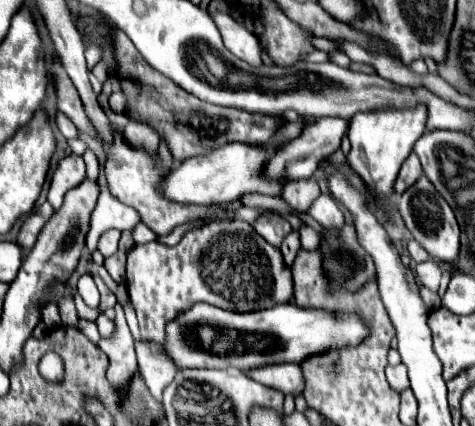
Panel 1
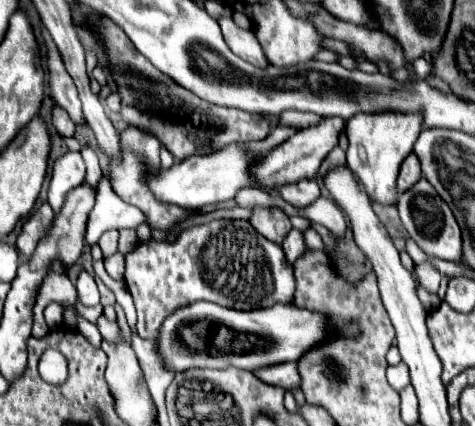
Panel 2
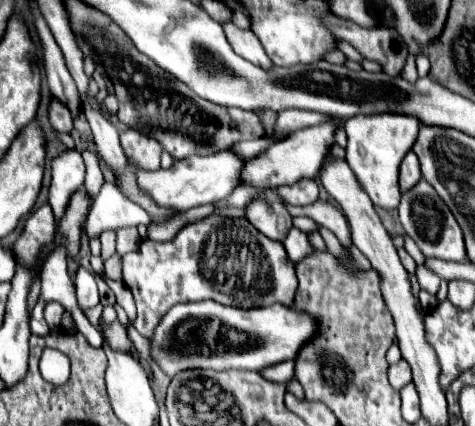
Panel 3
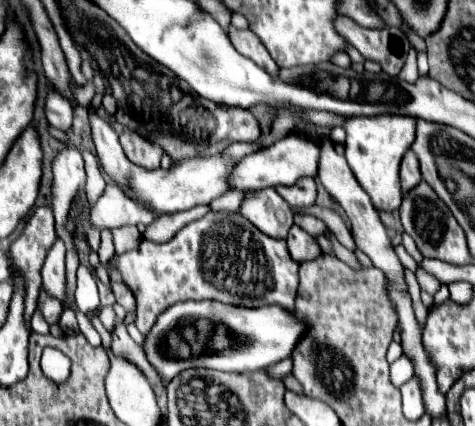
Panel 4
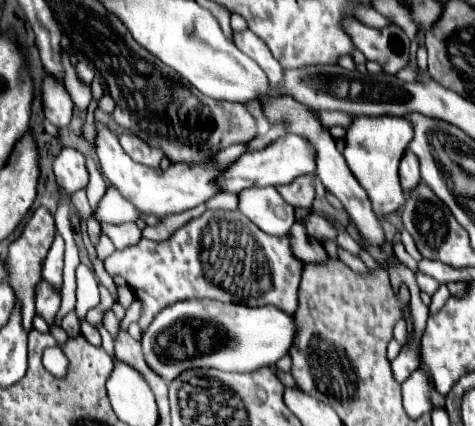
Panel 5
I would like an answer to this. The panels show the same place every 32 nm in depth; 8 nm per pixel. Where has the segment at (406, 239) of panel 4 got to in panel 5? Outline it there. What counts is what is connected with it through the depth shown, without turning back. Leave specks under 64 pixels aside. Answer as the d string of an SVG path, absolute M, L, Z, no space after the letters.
M402 230L402 244L404 245L406 251L417 262L419 262L423 258L422 255L420 254L420 252L418 251L412 236L410 236L410 234L408 234L408 232L406 232L406 230Z

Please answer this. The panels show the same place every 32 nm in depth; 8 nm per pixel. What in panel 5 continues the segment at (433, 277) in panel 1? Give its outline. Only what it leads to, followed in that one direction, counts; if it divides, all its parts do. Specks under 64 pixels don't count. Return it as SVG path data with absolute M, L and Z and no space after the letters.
M416 272L416 280L418 280L420 290L426 292L426 294L430 294L430 296L432 296L432 294L438 290L438 286L440 286L432 276L426 276L426 274L422 274L422 272Z

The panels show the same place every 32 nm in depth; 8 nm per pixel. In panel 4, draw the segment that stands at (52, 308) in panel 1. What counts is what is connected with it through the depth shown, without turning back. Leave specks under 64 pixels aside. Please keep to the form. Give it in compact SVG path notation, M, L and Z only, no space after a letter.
M40 292L40 298L38 298L38 306L46 318L46 322L52 326L52 324L58 324L60 320L60 314L62 314L62 304L54 298L48 298L44 292Z

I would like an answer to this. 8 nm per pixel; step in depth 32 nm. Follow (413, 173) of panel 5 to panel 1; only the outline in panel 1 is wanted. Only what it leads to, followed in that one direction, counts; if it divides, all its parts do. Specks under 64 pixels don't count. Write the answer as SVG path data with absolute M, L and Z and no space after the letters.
M410 154L406 158L406 162L402 164L400 168L400 174L396 178L396 184L394 184L394 190L398 194L402 194L406 188L410 188L418 178L422 176L422 168L420 168L420 160L416 158L416 154Z

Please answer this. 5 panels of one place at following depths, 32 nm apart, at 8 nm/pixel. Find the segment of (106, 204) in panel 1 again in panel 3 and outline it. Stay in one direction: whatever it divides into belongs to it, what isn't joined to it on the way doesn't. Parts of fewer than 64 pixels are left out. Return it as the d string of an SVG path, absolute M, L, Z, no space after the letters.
M102 162L104 172L104 184L94 198L94 208L88 214L86 220L86 236L88 240L98 238L104 230L118 230L126 226L138 226L150 224L150 216L142 212L142 208L136 204L130 204L124 196L118 194L114 186L114 174L108 170L108 166Z

